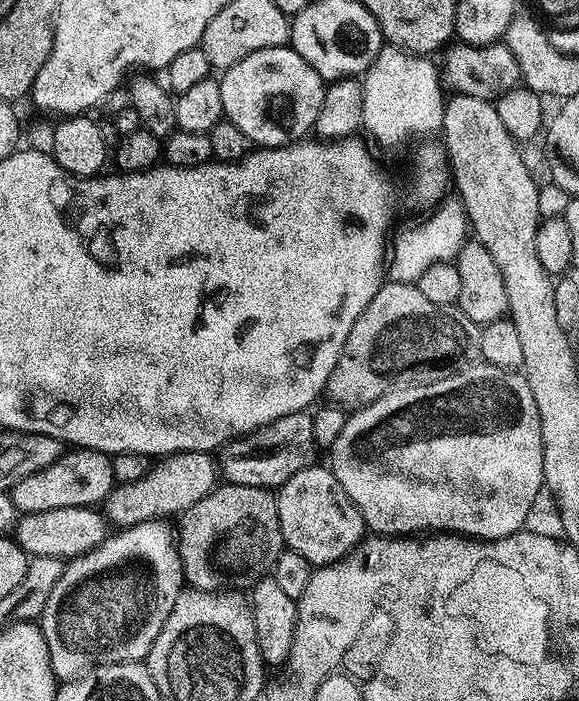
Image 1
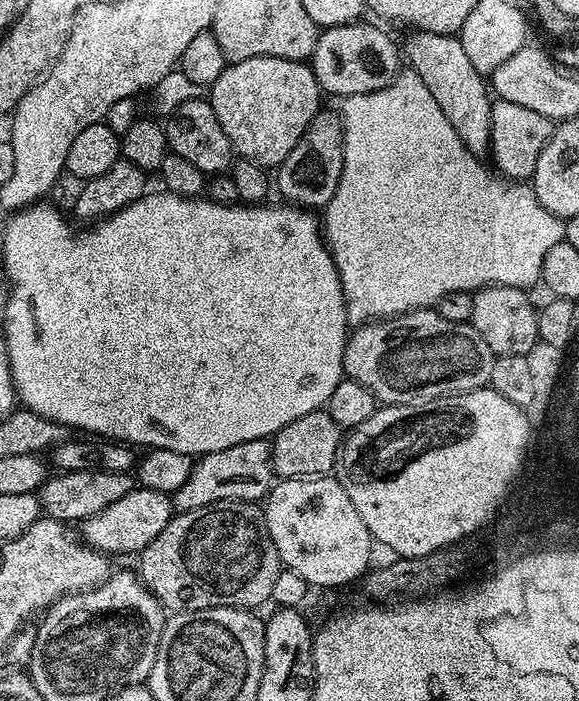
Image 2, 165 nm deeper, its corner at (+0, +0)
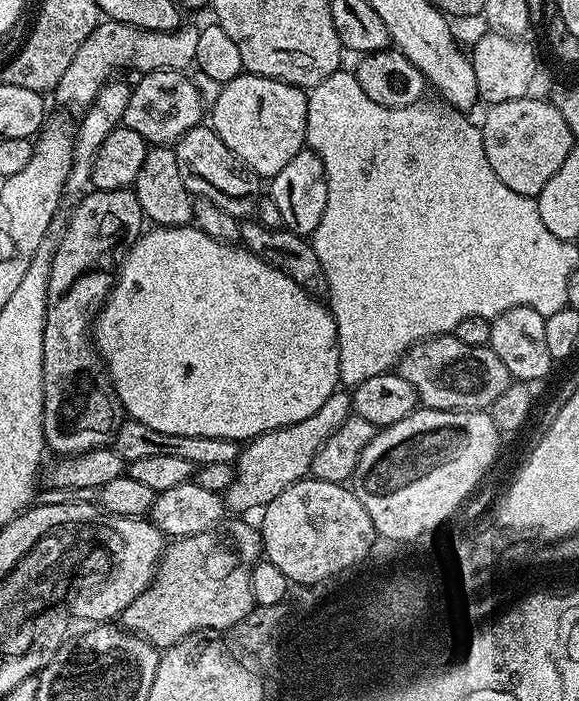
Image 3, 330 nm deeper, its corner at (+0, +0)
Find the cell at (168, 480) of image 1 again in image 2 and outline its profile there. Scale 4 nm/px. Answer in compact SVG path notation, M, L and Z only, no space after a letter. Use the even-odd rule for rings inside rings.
M268 440L238 442L238 446L230 446L230 450L214 450L199 457L186 482L171 494L172 506L176 512L189 512L223 500L260 502L267 497L273 483L271 443Z

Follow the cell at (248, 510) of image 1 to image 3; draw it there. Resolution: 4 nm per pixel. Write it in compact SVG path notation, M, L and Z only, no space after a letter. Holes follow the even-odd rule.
M225 519L216 527L206 530L202 534L190 534L173 539L164 549L160 564L156 568L156 576L152 580L151 588L146 589L137 600L130 602L126 610L122 610L118 617L125 632L133 632L148 643L163 650L174 646L179 640L189 639L193 634L208 634L229 630L242 618L246 618L254 607L252 599L252 568L262 556L260 533L255 527L247 524L247 519Z

